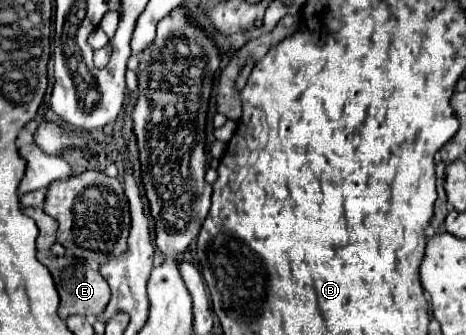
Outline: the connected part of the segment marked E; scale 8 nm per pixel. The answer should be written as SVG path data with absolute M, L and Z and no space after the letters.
M66 255L64 257L44 257L42 263L50 269L54 283L58 287L58 293L60 293L58 313L62 319L66 319L68 315L74 315L74 313L98 315L98 311L104 311L104 307L108 305L108 299L110 299L110 287L96 269L90 269L82 261L74 261L72 257L66 257Z

